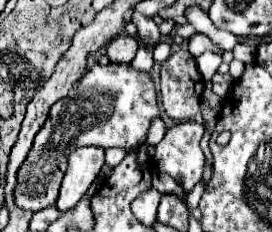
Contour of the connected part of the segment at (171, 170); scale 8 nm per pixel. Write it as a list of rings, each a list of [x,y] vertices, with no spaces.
[[[183,121],[167,129],[165,137],[155,145],[155,163],[161,171],[179,179],[187,191],[203,177],[205,157],[201,151],[203,125]]]

